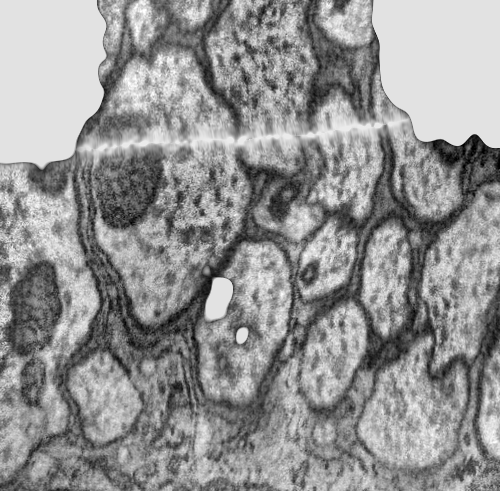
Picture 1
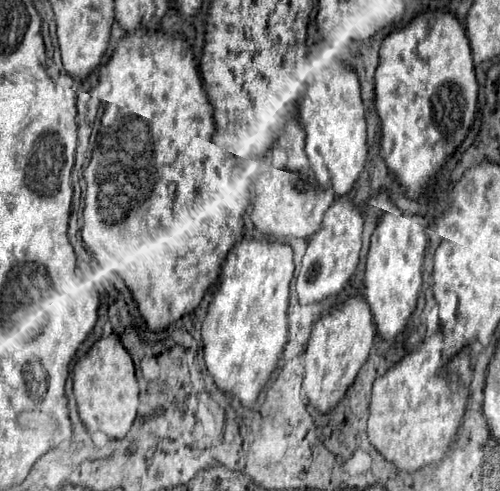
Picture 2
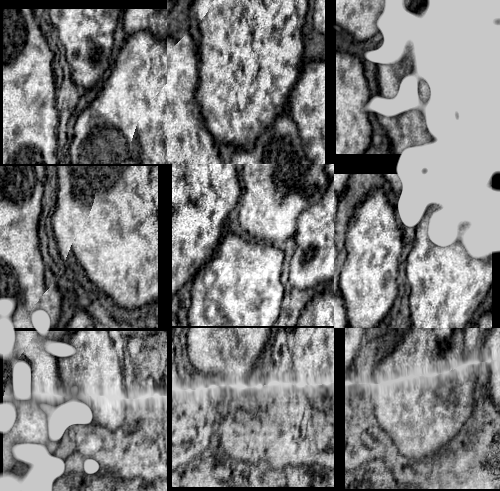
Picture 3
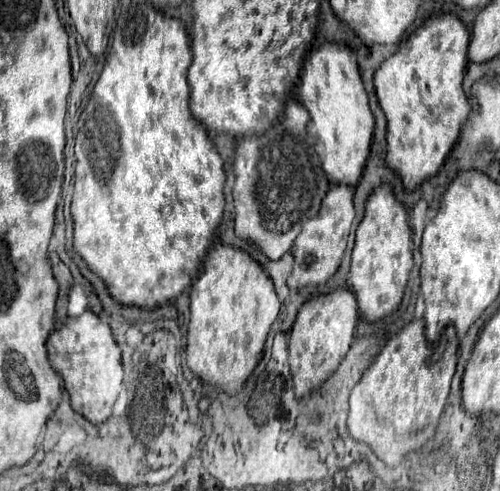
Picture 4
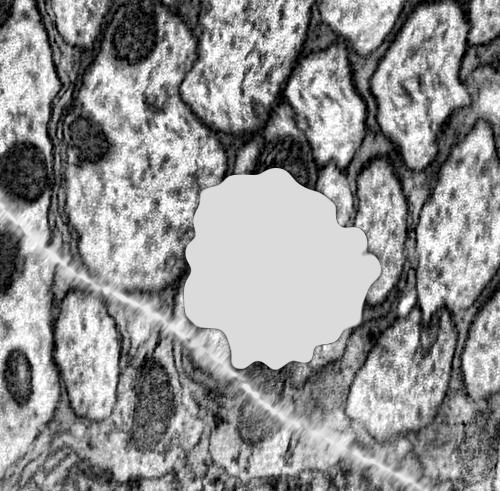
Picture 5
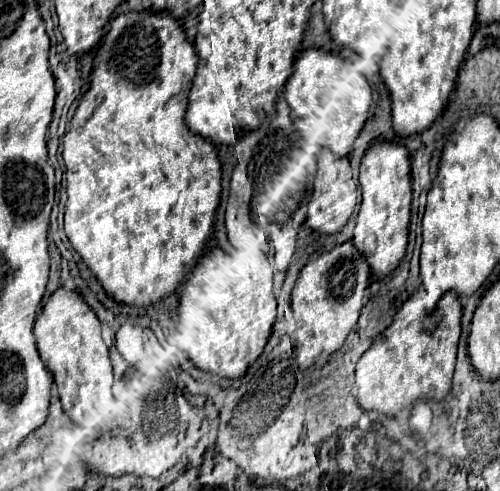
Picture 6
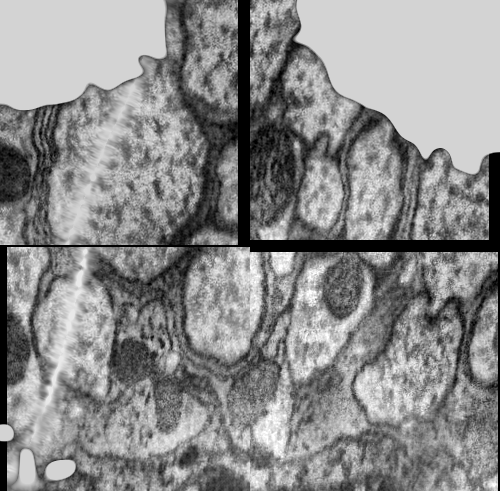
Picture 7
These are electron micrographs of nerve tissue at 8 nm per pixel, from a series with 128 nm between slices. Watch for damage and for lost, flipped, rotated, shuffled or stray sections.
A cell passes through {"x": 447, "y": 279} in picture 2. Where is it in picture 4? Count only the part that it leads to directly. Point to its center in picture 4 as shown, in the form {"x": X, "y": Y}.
{"x": 467, "y": 254}

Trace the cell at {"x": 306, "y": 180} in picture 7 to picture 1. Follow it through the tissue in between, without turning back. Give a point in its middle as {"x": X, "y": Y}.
{"x": 326, "y": 266}

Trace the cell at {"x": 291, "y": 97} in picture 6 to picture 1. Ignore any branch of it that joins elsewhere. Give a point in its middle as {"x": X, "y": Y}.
{"x": 353, "y": 156}

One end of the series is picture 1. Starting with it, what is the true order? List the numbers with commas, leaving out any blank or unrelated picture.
1, 2, 3, 4, 5, 6, 7

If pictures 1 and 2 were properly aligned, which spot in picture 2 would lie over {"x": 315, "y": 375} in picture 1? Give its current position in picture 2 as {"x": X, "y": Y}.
{"x": 318, "y": 382}

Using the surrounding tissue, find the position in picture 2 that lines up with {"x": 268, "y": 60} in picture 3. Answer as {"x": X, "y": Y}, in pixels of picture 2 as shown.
{"x": 266, "y": 67}

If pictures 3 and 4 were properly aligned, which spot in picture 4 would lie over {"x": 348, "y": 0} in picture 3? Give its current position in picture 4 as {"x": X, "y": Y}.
{"x": 354, "y": 2}

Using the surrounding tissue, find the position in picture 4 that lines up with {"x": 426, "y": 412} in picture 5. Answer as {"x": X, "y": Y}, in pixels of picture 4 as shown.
{"x": 423, "y": 420}

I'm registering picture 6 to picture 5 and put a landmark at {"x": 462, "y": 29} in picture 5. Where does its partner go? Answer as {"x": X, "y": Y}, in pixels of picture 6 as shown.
{"x": 467, "y": 17}

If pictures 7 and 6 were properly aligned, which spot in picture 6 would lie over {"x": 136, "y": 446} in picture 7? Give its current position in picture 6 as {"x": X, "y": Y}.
{"x": 134, "y": 456}

